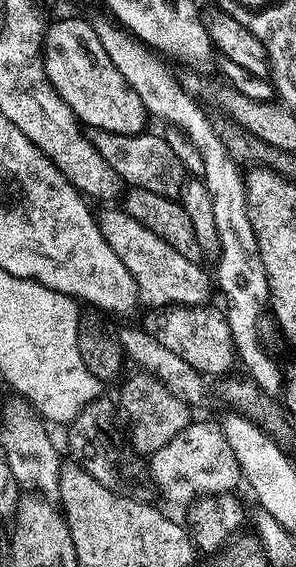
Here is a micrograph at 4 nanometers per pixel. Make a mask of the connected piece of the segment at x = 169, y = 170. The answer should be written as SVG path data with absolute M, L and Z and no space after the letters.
M93 130L90 138L94 149L102 155L106 165L110 165L114 173L118 173L121 184L150 189L150 193L162 193L168 199L176 199L186 178L185 169L178 161L178 157L174 157L174 149L170 149L163 134L148 134L127 135Z

